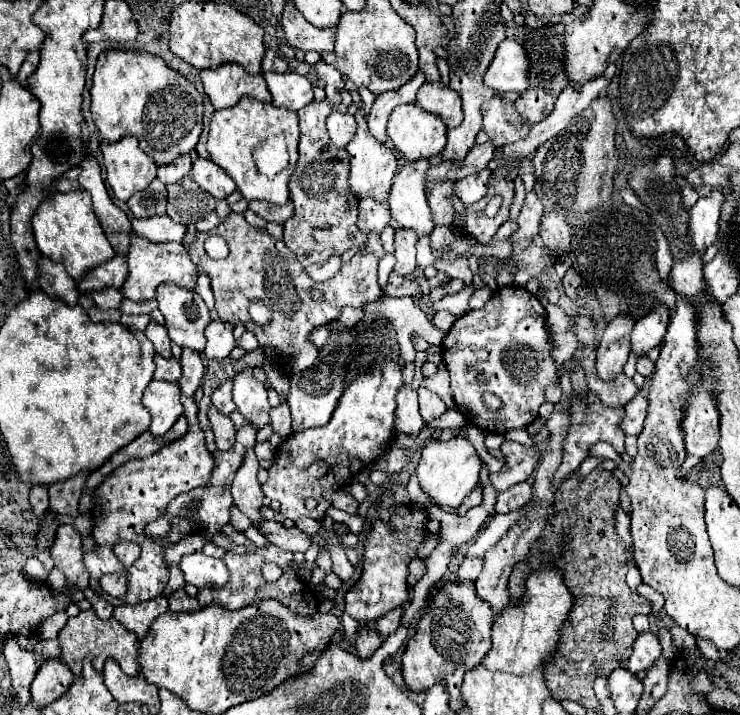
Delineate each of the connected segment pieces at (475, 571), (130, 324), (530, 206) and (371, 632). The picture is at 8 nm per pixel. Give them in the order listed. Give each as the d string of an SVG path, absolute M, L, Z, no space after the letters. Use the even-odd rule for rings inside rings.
M466 557L458 569L456 581L458 583L474 583L476 577L480 575L480 569L482 569L482 561L478 557Z
M122 315L120 323L124 327L128 327L128 329L134 329L134 331L142 331L144 333L144 329L150 323L150 317L148 315Z
M526 193L522 211L520 211L518 219L516 219L518 229L512 233L510 241L512 241L512 243L518 243L518 241L524 241L524 239L534 239L534 237L540 233L542 213L544 213L544 211L542 211L540 199L538 199L534 193Z
M372 625L360 627L356 637L356 653L360 659L370 659L380 645L382 645L382 637L376 633Z

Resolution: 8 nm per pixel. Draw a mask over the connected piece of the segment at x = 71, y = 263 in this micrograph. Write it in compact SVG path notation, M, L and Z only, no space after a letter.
M84 189L50 195L36 209L32 217L32 229L42 255L54 263L62 263L76 283L80 283L86 273L98 267L100 261L108 261L114 257L114 249L108 243L102 225L92 209L92 197Z

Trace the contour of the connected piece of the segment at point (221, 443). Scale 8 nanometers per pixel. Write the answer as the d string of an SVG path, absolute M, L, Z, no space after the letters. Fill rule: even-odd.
M210 407L210 411L208 411L208 419L210 419L212 431L214 431L218 449L220 449L220 451L228 451L228 449L232 449L234 443L236 443L236 427L234 427L234 423L230 421L230 417L222 415L216 407Z

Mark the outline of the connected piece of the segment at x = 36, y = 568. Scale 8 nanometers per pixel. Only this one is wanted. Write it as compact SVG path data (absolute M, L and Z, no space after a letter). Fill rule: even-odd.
M32 557L32 559L26 561L26 565L24 565L24 573L26 573L26 576L29 579L32 579L32 581L45 582L49 576L49 572L44 571L42 563L38 561L36 557Z

